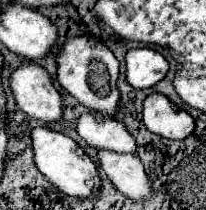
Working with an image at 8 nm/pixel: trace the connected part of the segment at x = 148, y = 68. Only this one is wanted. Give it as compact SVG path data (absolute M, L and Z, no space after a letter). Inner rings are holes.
M138 47L126 53L126 81L134 89L154 87L166 77L168 67L168 61L150 47Z

